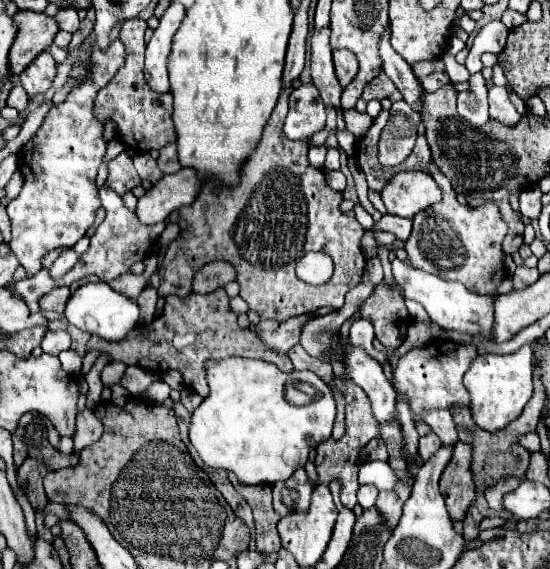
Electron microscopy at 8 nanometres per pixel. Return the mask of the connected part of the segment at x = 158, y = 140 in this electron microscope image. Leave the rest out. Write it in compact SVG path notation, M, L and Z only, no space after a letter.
M140 17L128 19L122 23L120 29L120 41L126 47L126 61L124 65L116 71L114 79L98 93L96 97L96 107L94 111L98 113L98 119L104 123L108 119L114 119L118 125L118 137L122 139L126 149L132 149L134 153L140 151L152 151L152 149L162 149L168 143L176 141L176 133L172 131L172 95L156 95L146 79L144 79L144 31L146 31L146 21Z

